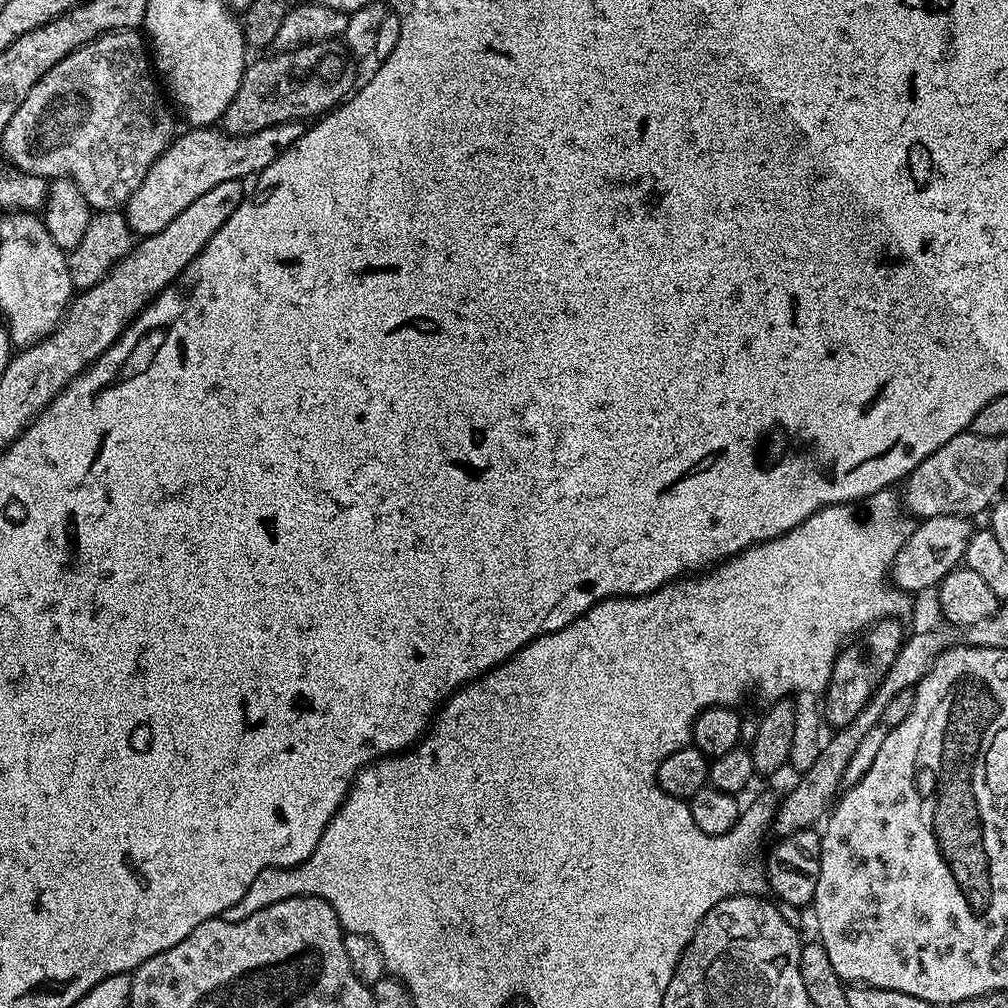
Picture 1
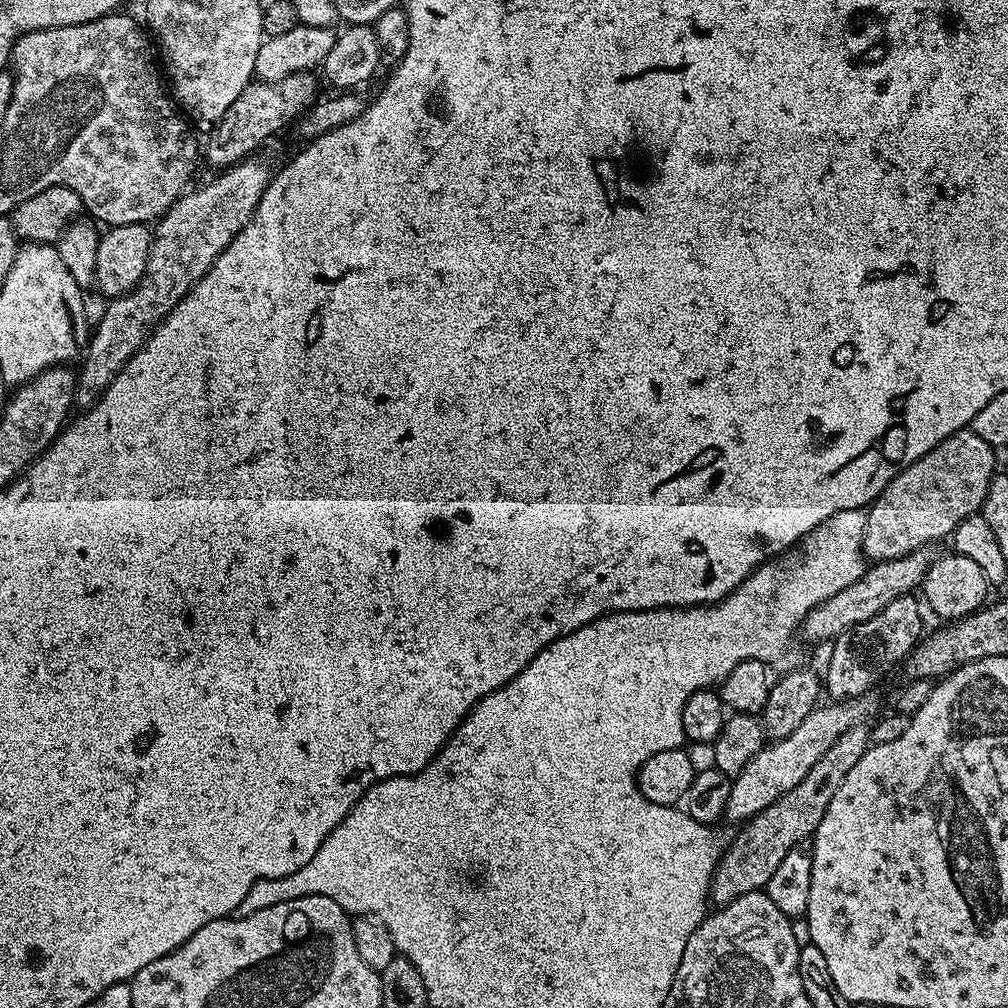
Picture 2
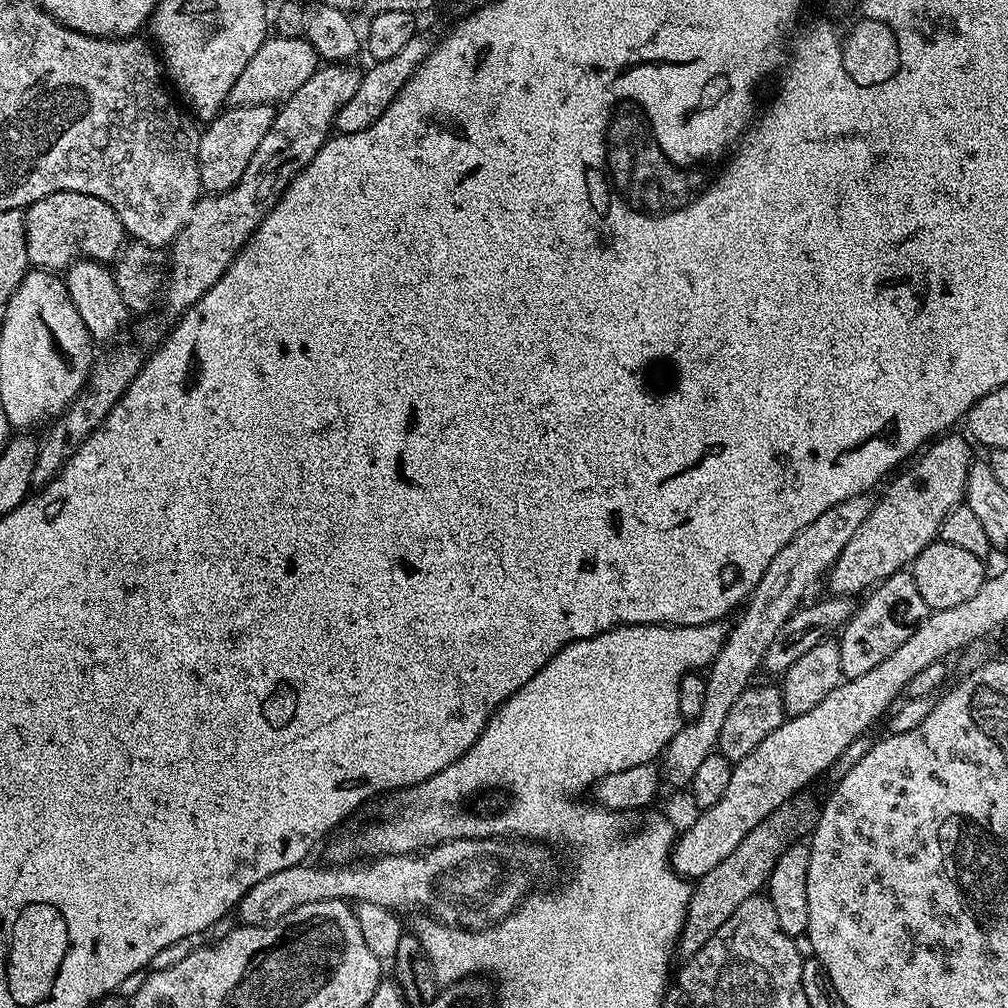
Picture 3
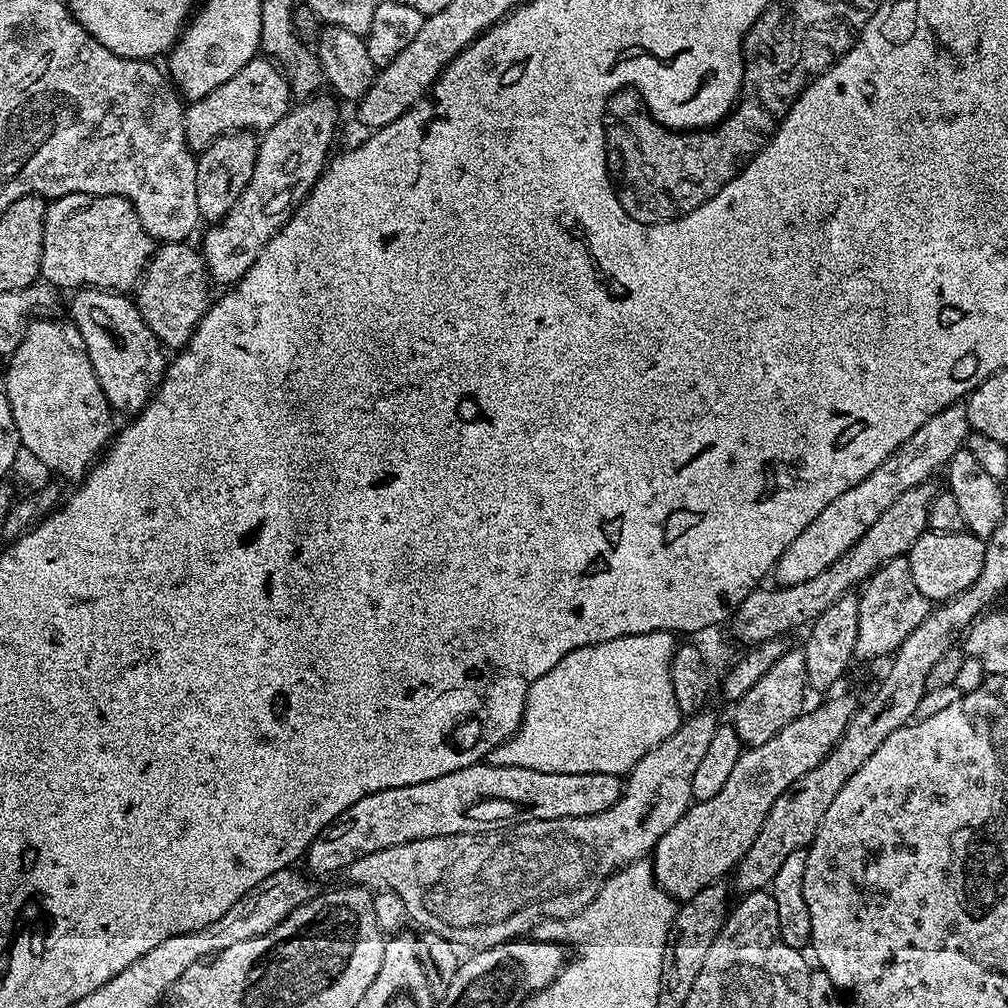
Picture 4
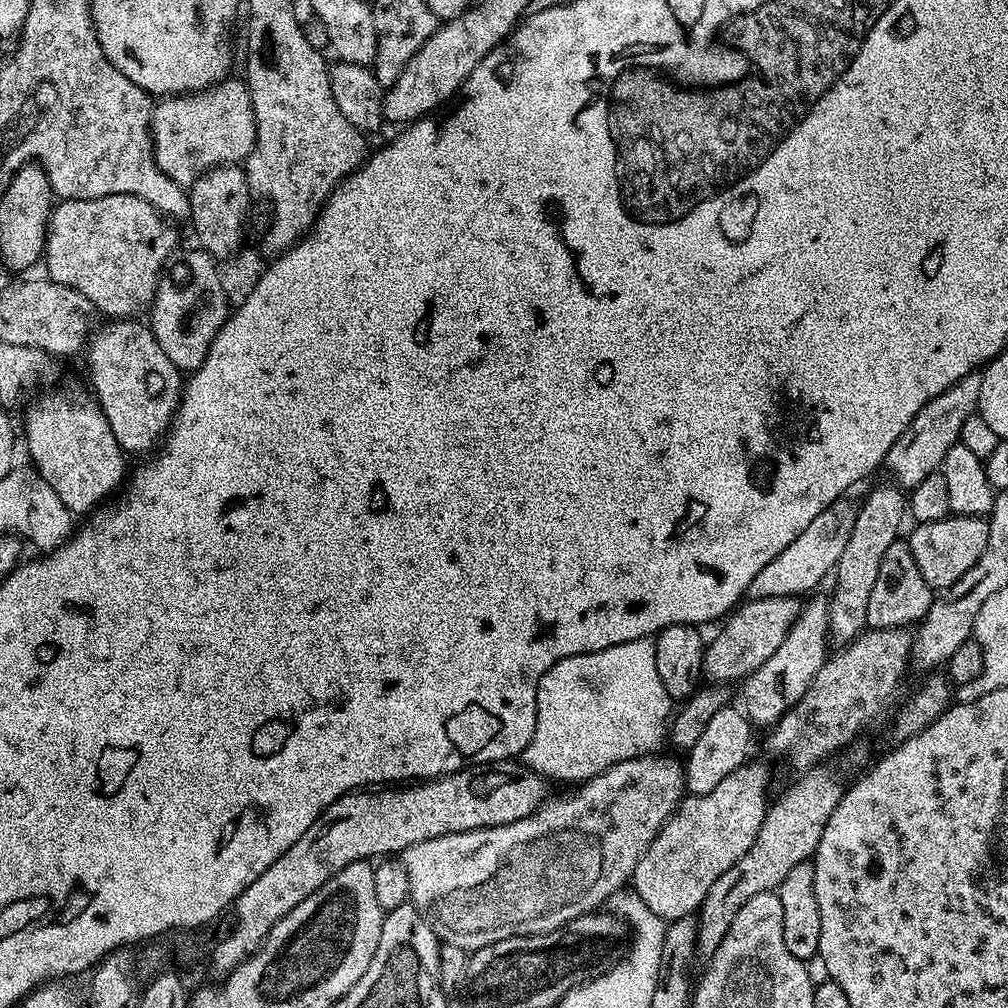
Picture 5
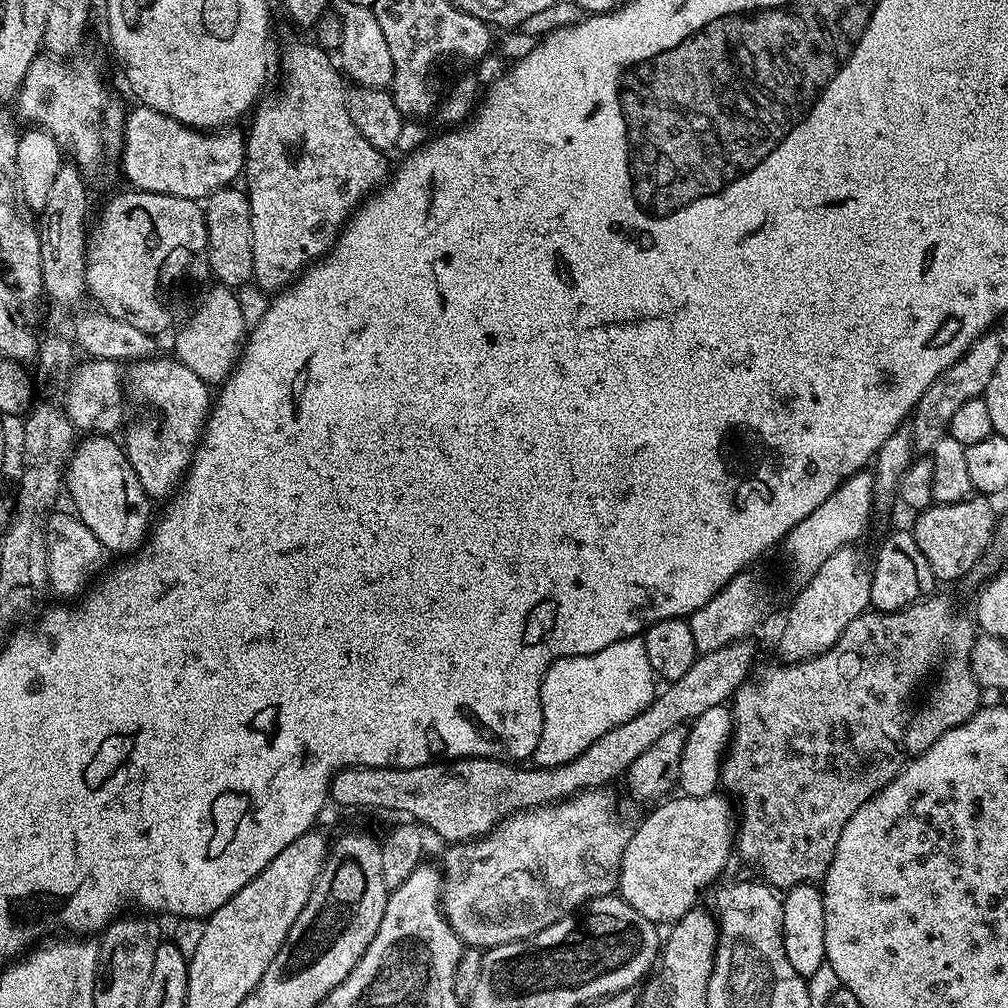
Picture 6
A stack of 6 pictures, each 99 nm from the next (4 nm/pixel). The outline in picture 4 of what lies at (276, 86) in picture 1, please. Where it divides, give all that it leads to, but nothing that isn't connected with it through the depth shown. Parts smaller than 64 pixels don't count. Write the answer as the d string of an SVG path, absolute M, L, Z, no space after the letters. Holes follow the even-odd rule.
M237 130L216 137L199 153L196 161L196 193L201 221L221 220L232 209L234 202L238 202L242 190L246 190L250 182L250 174L254 174L257 147L258 136L255 131Z

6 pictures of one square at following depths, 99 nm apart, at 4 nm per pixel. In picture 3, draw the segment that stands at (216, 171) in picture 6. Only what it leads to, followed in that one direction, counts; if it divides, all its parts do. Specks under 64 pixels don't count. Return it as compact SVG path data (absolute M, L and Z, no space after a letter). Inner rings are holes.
M273 35L265 39L262 46L258 46L258 54L246 62L246 70L238 74L238 82L228 95L228 104L239 106L242 104L271 104L279 106L290 98L310 78L316 73L318 67L318 57L314 46L306 38L286 38L285 36Z

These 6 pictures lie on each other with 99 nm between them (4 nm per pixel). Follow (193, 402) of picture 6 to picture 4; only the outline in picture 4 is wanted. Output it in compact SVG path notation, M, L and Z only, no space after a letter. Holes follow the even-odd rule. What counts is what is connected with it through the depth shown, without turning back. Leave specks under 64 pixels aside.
M78 288L71 293L72 296L72 316L70 315L71 323L76 325L78 334L82 334L82 342L86 346L86 354L90 358L90 362L94 368L94 374L98 378L98 386L102 386L102 394L106 394L109 404L117 413L132 412L128 414L139 414L140 411L147 406L148 401L152 399L152 393L156 391L161 380L164 379L164 369L166 367L166 356L164 360L165 349L154 333L151 332L150 327L142 320L139 310L136 308L135 299L129 298L127 295L113 292L107 288Z

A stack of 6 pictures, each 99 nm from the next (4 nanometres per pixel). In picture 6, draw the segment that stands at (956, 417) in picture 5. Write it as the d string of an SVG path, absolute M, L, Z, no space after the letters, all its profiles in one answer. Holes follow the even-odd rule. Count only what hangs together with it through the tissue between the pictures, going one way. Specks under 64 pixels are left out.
M994 332L984 333L969 346L966 354L958 362L948 367L938 379L935 379L930 384L926 393L917 402L914 413L910 418L912 447L917 453L931 453L932 448L938 446L941 438L949 435L948 427L951 419L961 408L962 404L970 400L979 399L984 394L1003 351L1004 345L994 335Z

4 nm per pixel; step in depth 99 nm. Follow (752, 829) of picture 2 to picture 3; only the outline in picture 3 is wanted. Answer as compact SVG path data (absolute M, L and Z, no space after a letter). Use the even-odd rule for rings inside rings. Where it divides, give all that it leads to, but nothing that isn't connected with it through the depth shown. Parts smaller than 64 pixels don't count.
M808 795L793 796L787 804L774 810L774 814L758 822L758 826L754 826L754 830L750 830L750 834L742 838L742 842L729 857L722 858L722 862L718 862L718 866L714 866L710 874L695 881L678 941L678 952L679 955L682 954L681 957L687 958L698 954L698 950L702 950L706 942L710 942L718 926L722 926L722 922L726 922L726 918L730 918L730 914L734 914L734 910L738 910L738 906L746 902L746 898L757 895L767 885L768 876L785 848L807 837L815 828L820 820L821 805L818 800L816 804L815 798Z

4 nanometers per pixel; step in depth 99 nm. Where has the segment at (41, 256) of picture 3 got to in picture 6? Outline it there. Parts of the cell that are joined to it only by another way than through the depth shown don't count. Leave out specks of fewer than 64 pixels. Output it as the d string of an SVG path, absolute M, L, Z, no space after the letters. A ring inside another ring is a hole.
M120 192L100 212L86 236L84 287L109 316L130 322L137 330L159 337L180 312L180 287L188 279L209 275L208 235L203 207L190 198L157 192Z

